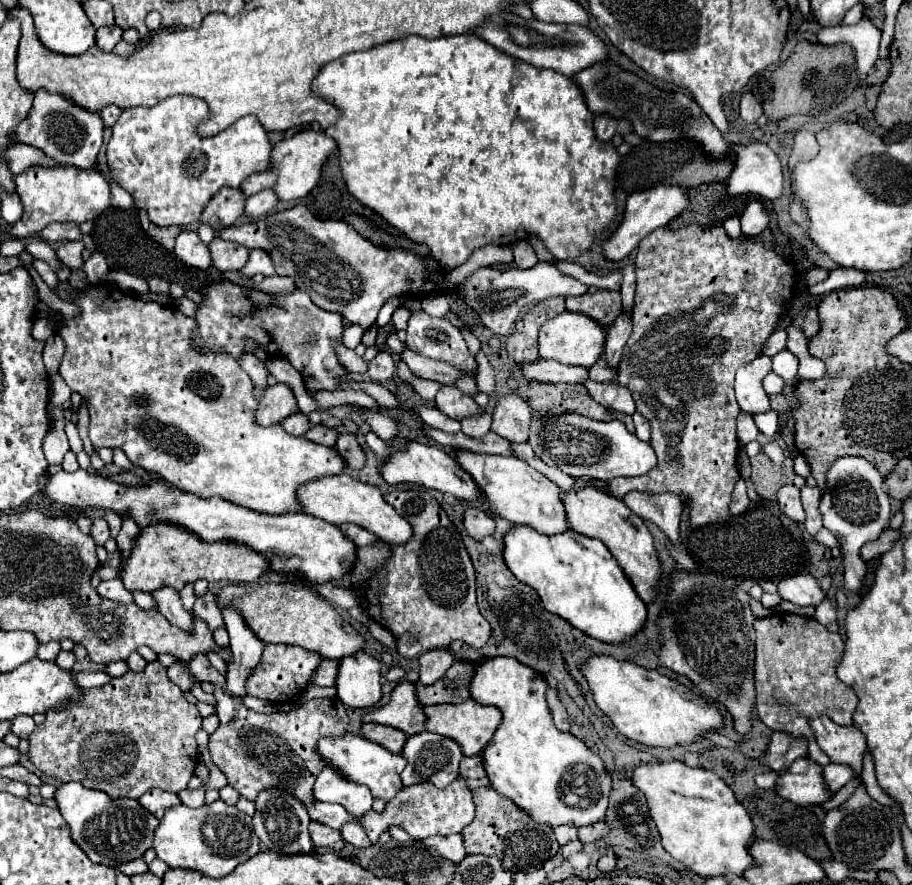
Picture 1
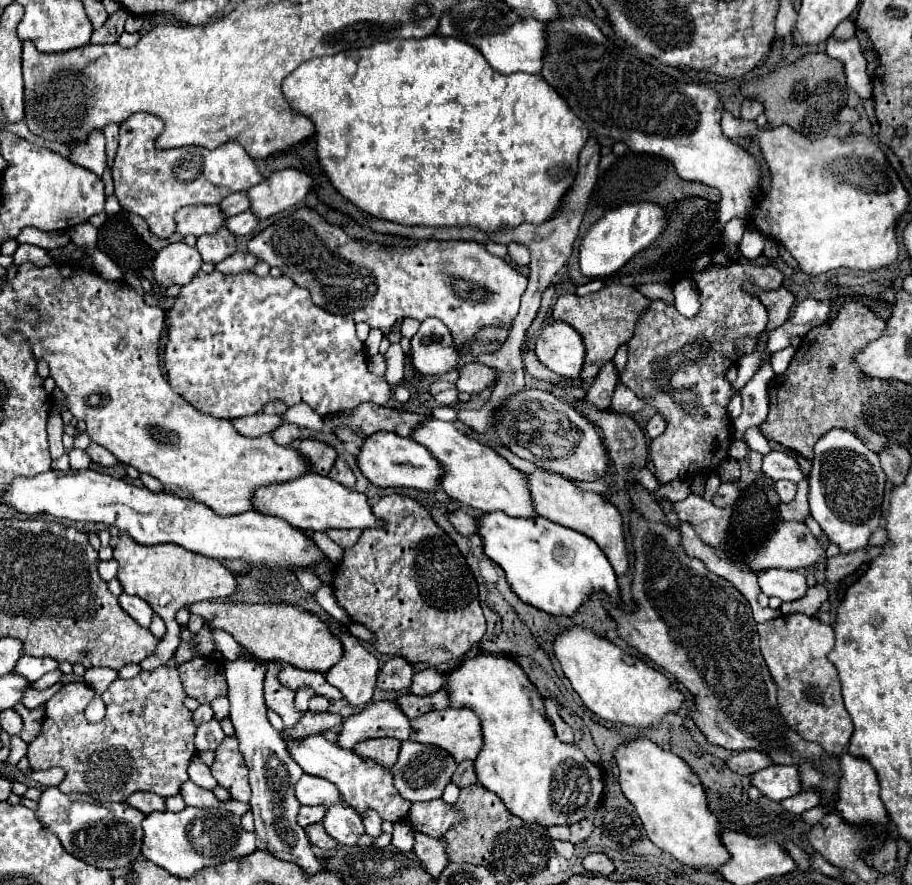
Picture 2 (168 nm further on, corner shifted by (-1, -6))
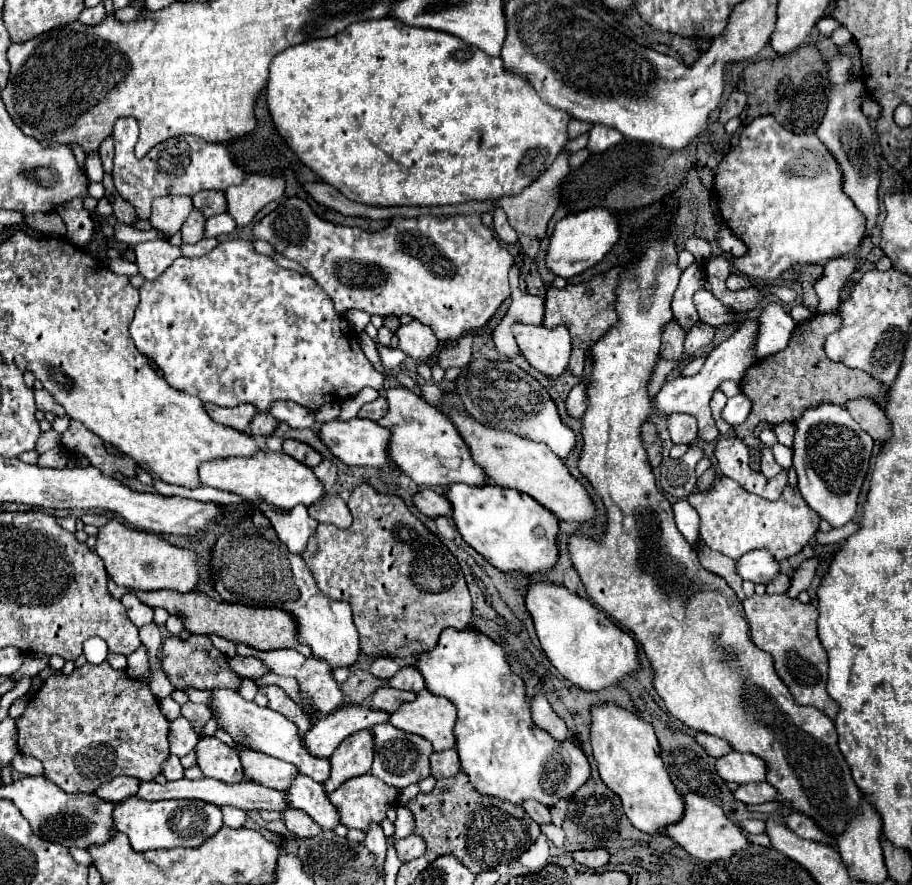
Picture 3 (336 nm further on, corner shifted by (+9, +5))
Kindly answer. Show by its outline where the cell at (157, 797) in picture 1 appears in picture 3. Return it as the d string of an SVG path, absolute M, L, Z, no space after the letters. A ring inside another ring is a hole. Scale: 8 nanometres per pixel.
M117 776L113 778L113 782L107 782L107 786L101 786L101 790L97 790L95 794L109 802L121 802L121 800L127 800L131 794L137 794L137 790L139 790L137 778Z

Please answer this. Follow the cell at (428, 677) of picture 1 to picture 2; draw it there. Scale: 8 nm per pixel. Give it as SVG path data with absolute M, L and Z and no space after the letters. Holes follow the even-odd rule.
M423 669L413 675L411 693L413 695L431 695L443 687L443 675L435 669Z

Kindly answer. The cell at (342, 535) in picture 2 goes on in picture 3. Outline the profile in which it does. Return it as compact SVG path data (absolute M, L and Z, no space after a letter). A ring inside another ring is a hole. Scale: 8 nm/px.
M329 494L325 502L317 502L317 506L311 506L309 516L315 518L319 524L333 524L341 530L351 526L349 508L337 494Z

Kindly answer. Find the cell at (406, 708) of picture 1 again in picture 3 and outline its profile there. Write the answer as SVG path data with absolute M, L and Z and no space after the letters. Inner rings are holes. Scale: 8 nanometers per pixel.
M347 704L331 712L327 718L317 720L305 734L305 746L311 754L329 758L343 738L383 722L389 722L387 712L383 714L383 710L369 710L361 704Z

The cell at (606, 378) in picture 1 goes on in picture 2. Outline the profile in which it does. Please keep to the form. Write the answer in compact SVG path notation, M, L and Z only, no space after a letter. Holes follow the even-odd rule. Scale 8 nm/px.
M607 285L597 293L591 293L587 297L579 295L561 295L553 307L553 319L569 323L577 333L581 333L585 343L585 363L581 369L583 379L593 379L599 369L613 359L617 347L633 337L635 323L639 317L649 309L651 299L639 293L631 285Z

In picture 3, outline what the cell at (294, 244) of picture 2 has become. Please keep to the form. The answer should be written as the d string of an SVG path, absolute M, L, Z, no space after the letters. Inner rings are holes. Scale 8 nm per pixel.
M287 198L277 210L273 210L271 214L267 214L265 218L261 218L255 226L253 226L253 236L257 240L265 240L269 242L277 254L289 258L289 260L295 260L299 262L307 274L325 290L325 294L333 300L335 304L335 310L339 314L343 314L345 310L351 310L351 308L357 308L357 310L363 310L367 312L369 316L403 316L403 314L409 314L411 318L417 318L421 322L425 322L427 326L433 328L433 334L437 336L439 342L449 342L449 340L457 340L461 338L463 334L467 332L473 332L473 330L479 330L483 328L489 318L497 312L497 308L509 298L511 294L511 288L509 288L509 270L513 266L513 256L499 244L499 240L495 238L493 230L485 228L481 224L481 218L415 218L415 220L403 220L403 218L395 218L391 220L391 226L381 230L381 232L365 232L361 228L349 228L349 226L339 226L339 224L331 224L323 218L319 218L305 200L301 198Z

